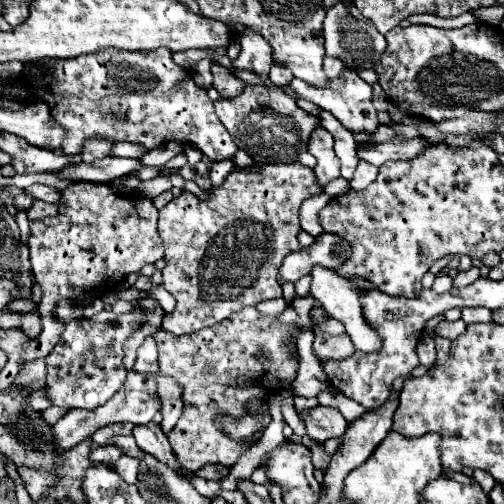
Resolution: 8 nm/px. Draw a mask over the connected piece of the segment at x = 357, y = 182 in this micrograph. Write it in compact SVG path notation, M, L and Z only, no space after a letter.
M360 162L356 172L354 172L354 178L350 180L350 188L364 190L364 188L368 188L376 180L376 176L378 176L378 168L376 166L372 166L368 162Z

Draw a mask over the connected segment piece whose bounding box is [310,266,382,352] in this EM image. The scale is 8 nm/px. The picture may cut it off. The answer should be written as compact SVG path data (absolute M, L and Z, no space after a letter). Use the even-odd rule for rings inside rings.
M316 266L312 268L312 286L310 286L310 294L320 302L320 306L336 320L344 322L346 326L346 332L348 336L352 338L356 350L360 352L378 352L382 348L382 338L378 336L378 332L368 324L368 320L364 318L364 312L362 312L362 304L360 304L360 298L366 290L360 290L352 284L352 278L346 278L346 276L340 276L338 272L332 272L328 268L322 268L322 266Z

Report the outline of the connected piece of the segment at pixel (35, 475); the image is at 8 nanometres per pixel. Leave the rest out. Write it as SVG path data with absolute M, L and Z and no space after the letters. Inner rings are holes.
M17 468L17 471L22 476L22 482L34 502L40 502L42 498L46 498L46 492L50 492L56 483L56 478L44 470Z

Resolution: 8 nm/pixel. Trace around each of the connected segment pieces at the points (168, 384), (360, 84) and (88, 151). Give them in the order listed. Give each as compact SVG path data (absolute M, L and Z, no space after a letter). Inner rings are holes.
M160 376L158 380L158 388L160 388L160 398L162 398L162 430L164 434L168 434L180 414L182 414L182 400L180 400L180 390L176 388L176 384L172 384L172 380L168 380L168 376Z
M344 70L338 78L332 80L332 84L328 84L328 88L312 88L312 86L304 84L302 80L296 80L296 78L288 84L288 88L292 92L296 92L300 98L310 100L316 106L328 110L350 132L372 132L380 124L376 108L372 106L372 86L368 82L364 82L354 70Z
M92 136L92 138L86 138L84 144L82 144L82 156L84 156L84 162L90 164L98 158L104 158L104 156L110 156L112 154L112 148L114 143L104 136Z

